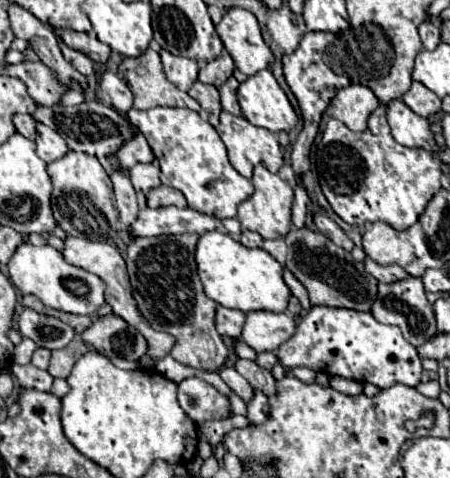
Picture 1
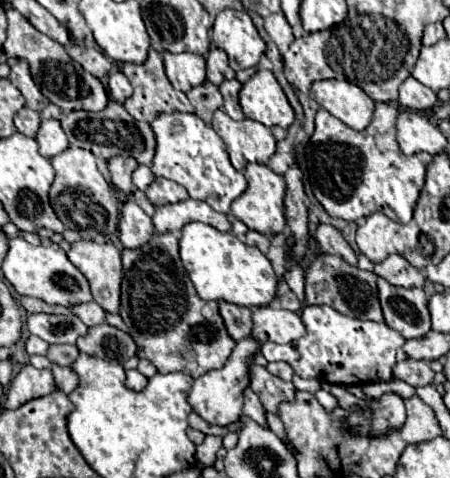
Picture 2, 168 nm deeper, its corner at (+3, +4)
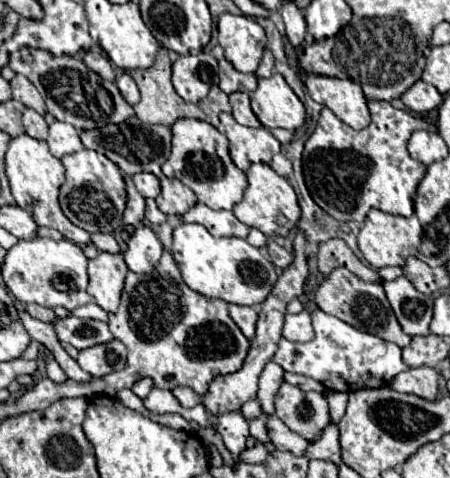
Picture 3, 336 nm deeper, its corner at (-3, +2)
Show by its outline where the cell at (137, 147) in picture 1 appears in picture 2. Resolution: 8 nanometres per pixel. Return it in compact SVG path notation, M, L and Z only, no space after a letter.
M115 156L109 160L109 172L111 172L111 182L117 190L121 190L127 196L133 196L135 186L131 182L131 174L139 164L133 158L123 158Z

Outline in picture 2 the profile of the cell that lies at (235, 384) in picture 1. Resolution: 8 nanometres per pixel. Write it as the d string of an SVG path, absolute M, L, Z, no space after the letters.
M251 388L245 390L245 406L243 406L243 414L245 414L247 418L253 418L259 426L269 428L269 426L267 426L267 418L265 418L265 408L263 408L261 400L257 398L257 394L255 394Z

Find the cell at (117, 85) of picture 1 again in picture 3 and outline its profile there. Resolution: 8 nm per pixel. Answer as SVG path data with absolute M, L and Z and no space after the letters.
M123 72L123 74L117 78L117 88L121 90L123 98L125 98L131 106L139 102L139 88L137 88L135 80L133 80L127 72Z

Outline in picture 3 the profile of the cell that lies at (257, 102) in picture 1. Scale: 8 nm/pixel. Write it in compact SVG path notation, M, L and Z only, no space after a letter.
M279 74L259 78L257 90L251 92L251 110L255 112L257 120L269 130L297 130L305 122L305 108L301 100Z

